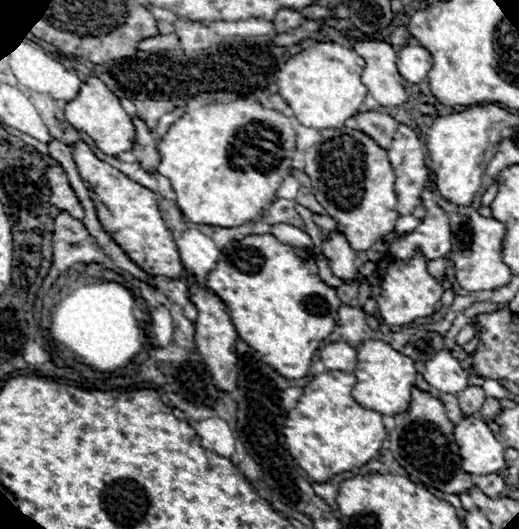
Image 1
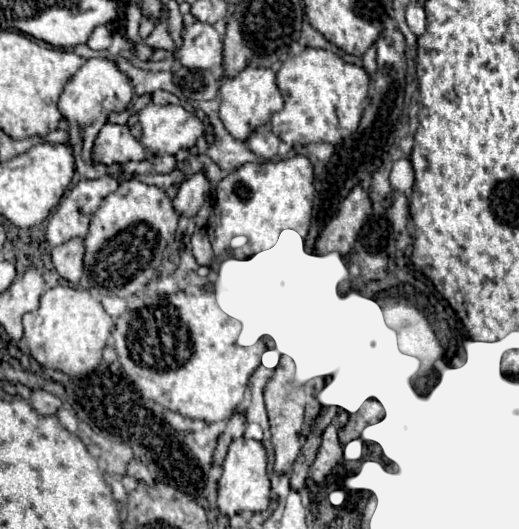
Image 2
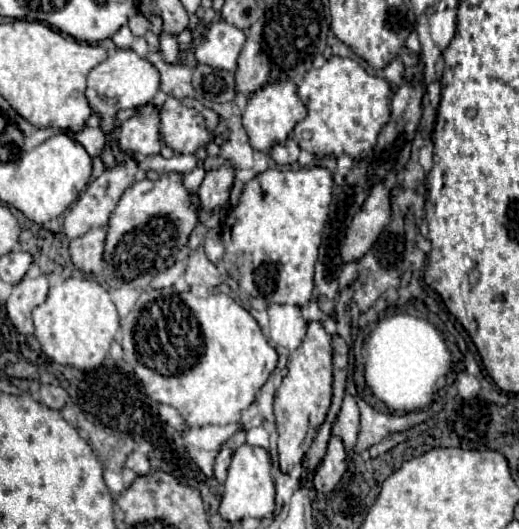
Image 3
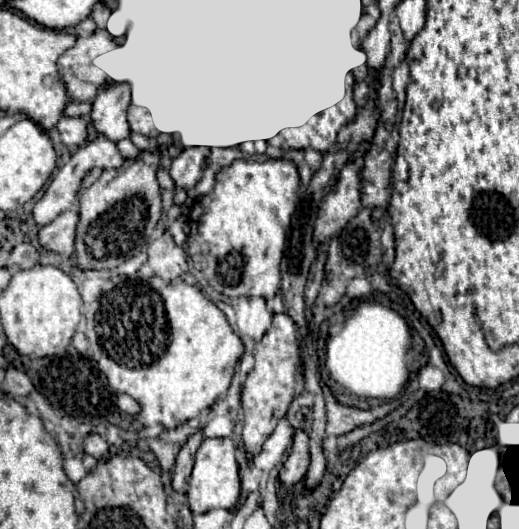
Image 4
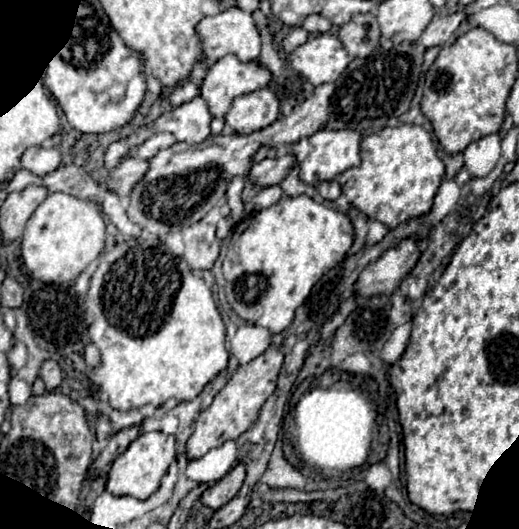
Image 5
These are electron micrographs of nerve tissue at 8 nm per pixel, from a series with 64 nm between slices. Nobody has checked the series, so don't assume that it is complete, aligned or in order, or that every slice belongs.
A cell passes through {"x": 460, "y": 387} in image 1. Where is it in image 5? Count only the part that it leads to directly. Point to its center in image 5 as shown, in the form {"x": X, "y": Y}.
{"x": 323, "y": 59}

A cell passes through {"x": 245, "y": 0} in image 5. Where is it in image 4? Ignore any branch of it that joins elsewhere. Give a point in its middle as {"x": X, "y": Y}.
{"x": 102, "y": 14}

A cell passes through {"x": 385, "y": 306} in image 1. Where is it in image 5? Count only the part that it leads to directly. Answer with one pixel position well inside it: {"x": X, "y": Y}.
{"x": 254, "y": 111}

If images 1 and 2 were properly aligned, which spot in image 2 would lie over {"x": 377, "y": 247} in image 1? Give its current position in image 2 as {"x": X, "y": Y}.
{"x": 154, "y": 184}

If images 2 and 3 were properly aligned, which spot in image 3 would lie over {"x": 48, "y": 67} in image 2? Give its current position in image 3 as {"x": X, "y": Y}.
{"x": 72, "y": 62}

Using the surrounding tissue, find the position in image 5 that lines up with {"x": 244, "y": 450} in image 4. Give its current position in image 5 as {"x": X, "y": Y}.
{"x": 181, "y": 455}

